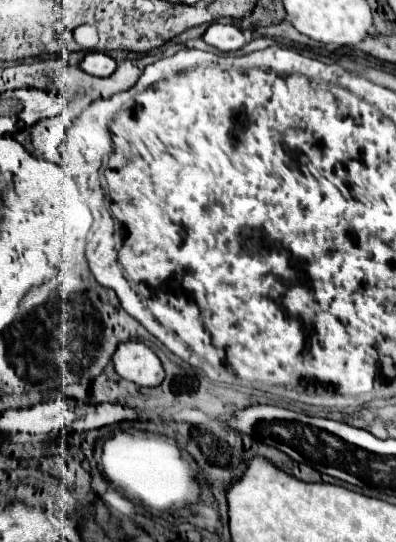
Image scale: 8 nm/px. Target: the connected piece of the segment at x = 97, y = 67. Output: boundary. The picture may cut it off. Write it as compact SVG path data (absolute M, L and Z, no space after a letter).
M88 52L80 68L92 76L110 76L116 70L116 60L104 52Z

